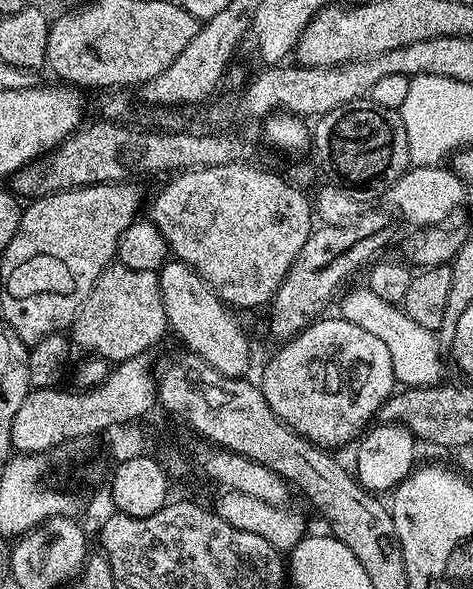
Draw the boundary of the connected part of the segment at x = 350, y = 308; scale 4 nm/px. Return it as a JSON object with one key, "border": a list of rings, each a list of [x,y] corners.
{"border":[[[365,286],[354,288],[342,300],[341,319],[368,330],[374,340],[378,340],[390,355],[390,370],[395,381],[407,388],[428,388],[437,385],[443,379],[442,362],[444,356],[437,349],[435,333],[424,330],[424,326],[412,322],[401,307],[376,298],[372,290]]]}

